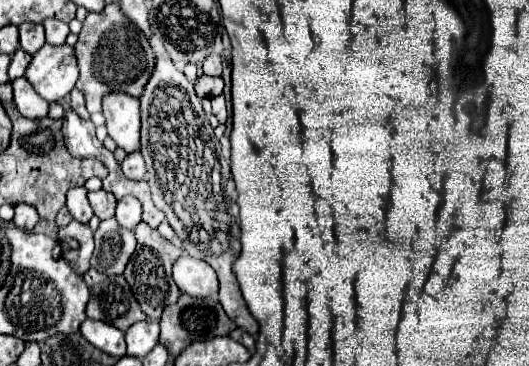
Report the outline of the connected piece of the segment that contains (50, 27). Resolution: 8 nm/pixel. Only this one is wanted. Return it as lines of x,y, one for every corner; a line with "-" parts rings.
43,19
43,27
47,31
47,43
51,43
51,45
65,43
65,37
69,35
67,23
61,23
59,19

